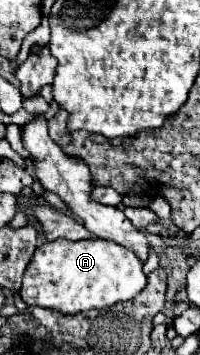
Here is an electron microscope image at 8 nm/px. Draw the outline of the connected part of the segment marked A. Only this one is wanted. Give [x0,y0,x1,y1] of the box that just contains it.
[19,238,147,314]

